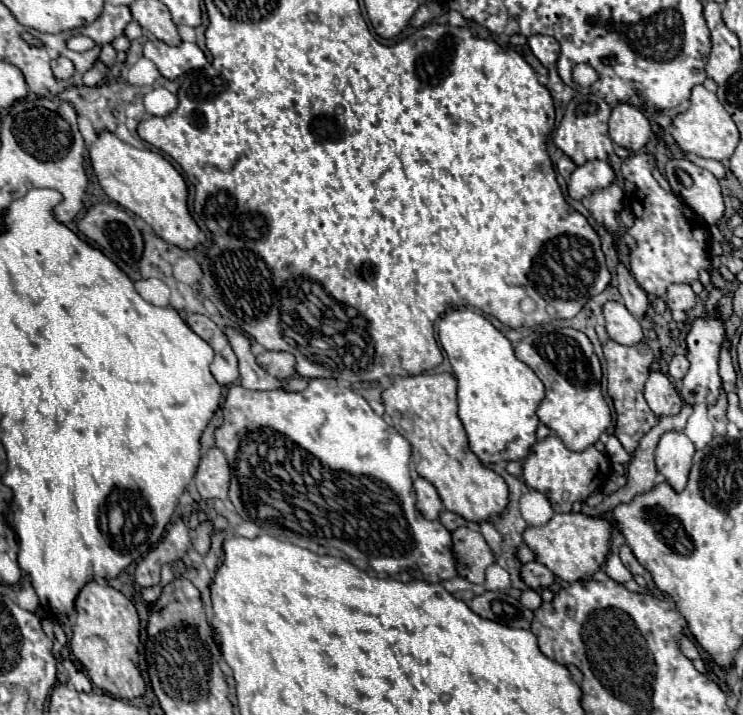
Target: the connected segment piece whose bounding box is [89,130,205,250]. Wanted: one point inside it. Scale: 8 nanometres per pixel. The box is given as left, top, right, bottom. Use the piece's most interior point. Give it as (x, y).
(143, 182)

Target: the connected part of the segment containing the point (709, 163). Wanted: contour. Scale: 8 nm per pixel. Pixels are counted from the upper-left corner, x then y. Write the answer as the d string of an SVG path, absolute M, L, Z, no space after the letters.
M679 149L681 153L684 154L686 158L688 158L691 162L696 164L697 166L709 170L717 179L726 178L727 169L722 165L721 162L713 160L713 159L704 159L698 157L696 155L685 153L681 149Z

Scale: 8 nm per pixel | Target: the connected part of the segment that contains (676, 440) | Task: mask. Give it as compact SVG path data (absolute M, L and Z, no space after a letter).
M665 432L655 450L657 470L665 476L665 482L681 492L687 486L687 476L691 470L695 446L683 432Z

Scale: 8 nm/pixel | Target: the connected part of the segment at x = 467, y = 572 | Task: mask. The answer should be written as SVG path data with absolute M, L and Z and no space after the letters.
M467 526L457 528L453 532L453 550L459 562L459 576L467 578L469 582L483 584L485 582L485 568L495 562L491 548L487 546L481 532L475 532Z

